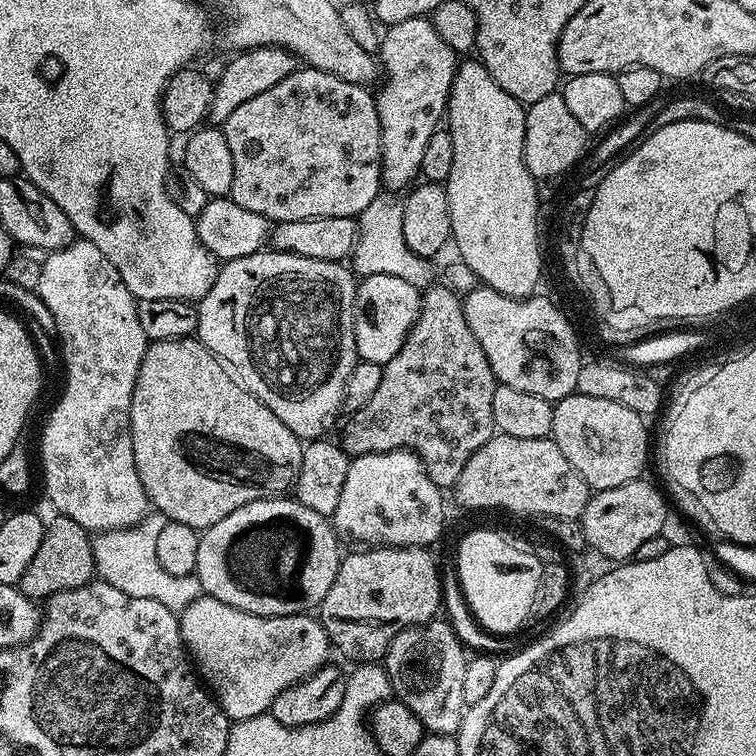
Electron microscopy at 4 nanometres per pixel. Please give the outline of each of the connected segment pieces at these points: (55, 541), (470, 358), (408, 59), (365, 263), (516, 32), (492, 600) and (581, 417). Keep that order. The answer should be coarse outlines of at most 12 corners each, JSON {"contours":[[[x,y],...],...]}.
{"contours":[[[74,518],[47,521],[20,592],[47,601],[96,576],[93,537]],[[432,286],[349,457],[416,453],[441,490],[496,432],[461,297]],[[431,19],[387,29],[374,95],[382,184],[420,176],[458,53]],[[381,194],[358,217],[350,267],[424,290],[431,259],[402,234],[404,202]],[[487,24],[475,51],[525,106],[557,91],[557,29]],[[468,532],[456,572],[476,620],[516,632],[544,564],[500,532]],[[555,401],[551,439],[596,492],[641,479],[645,417]]]}

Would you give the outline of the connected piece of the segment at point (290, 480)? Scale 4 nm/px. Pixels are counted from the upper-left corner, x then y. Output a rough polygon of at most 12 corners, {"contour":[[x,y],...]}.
{"contour":[[199,338],[149,343],[134,466],[203,530],[295,485],[302,441]]}

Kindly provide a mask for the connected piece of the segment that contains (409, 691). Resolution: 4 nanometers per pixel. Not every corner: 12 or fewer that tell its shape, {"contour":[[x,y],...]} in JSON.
{"contour":[[443,618],[399,632],[382,667],[425,729],[455,736],[466,651]]}

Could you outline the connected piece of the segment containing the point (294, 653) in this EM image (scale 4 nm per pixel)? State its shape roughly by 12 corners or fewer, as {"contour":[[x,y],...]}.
{"contour":[[201,594],[178,619],[232,722],[265,715],[330,660],[312,614]]}

